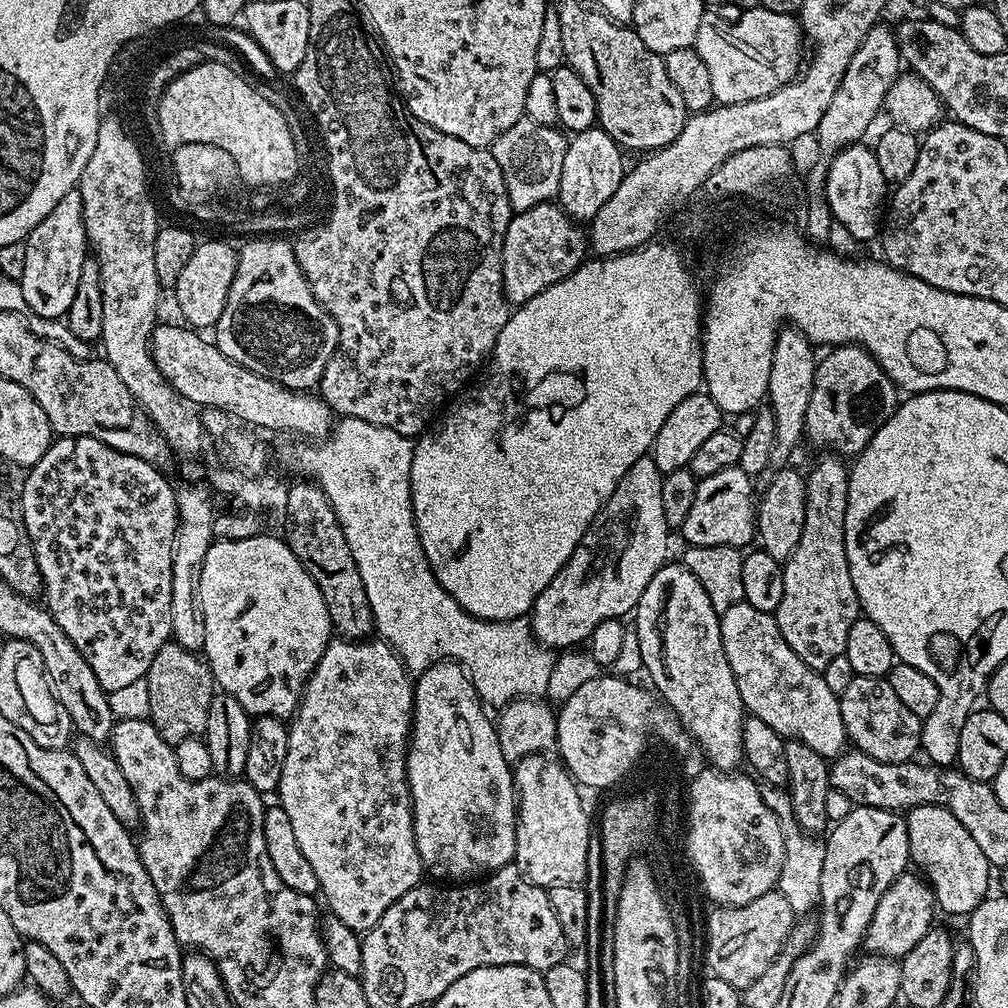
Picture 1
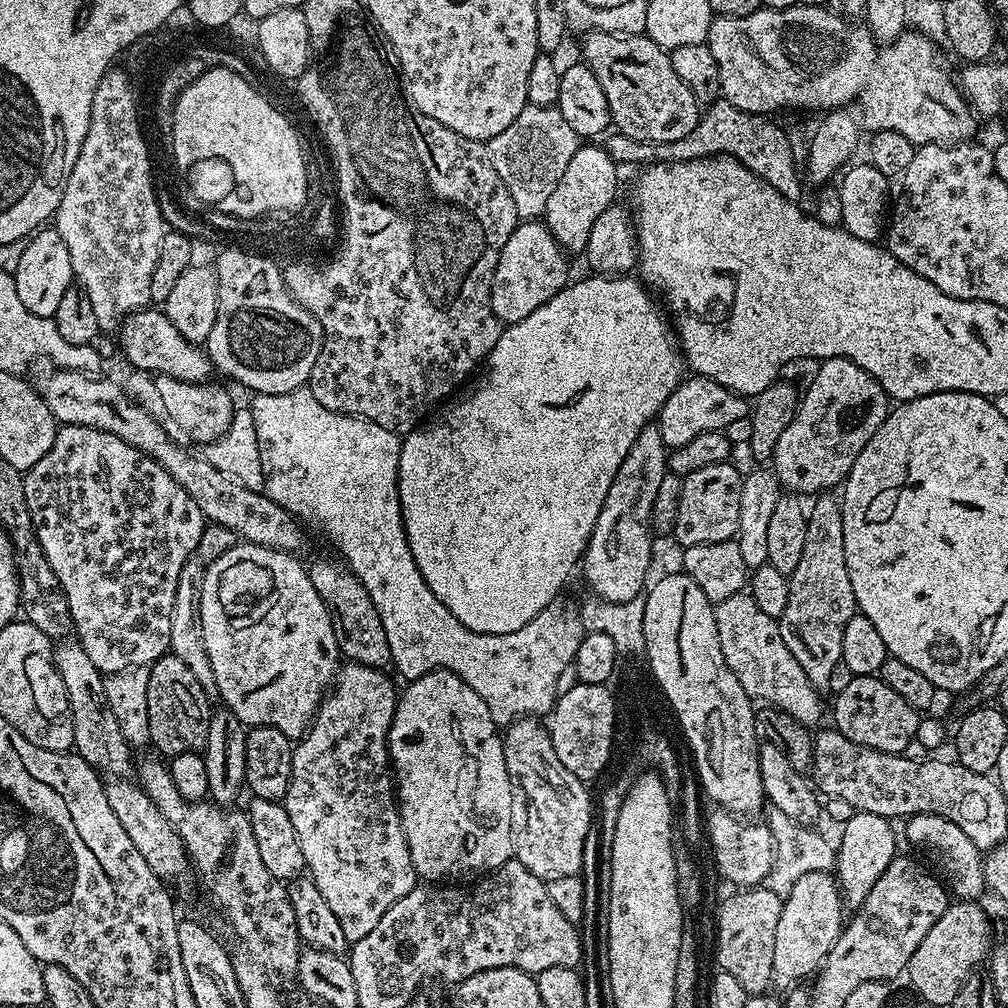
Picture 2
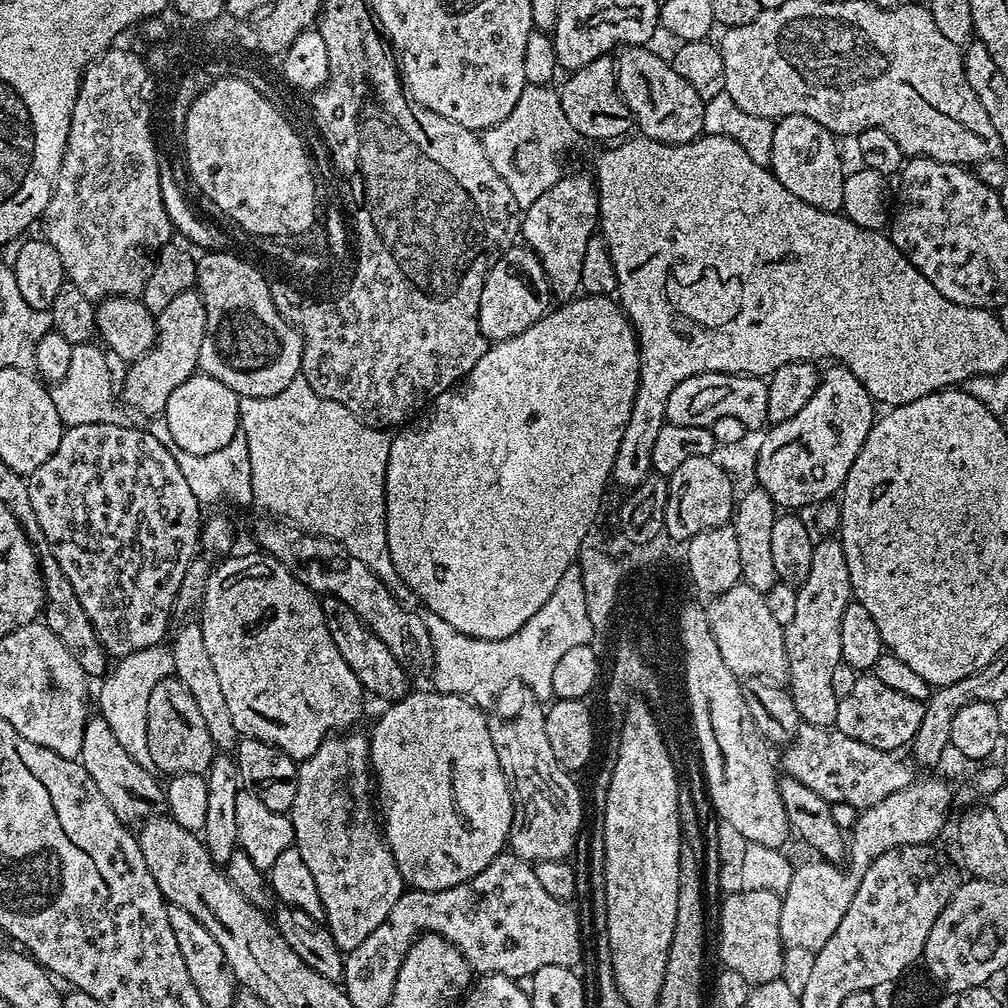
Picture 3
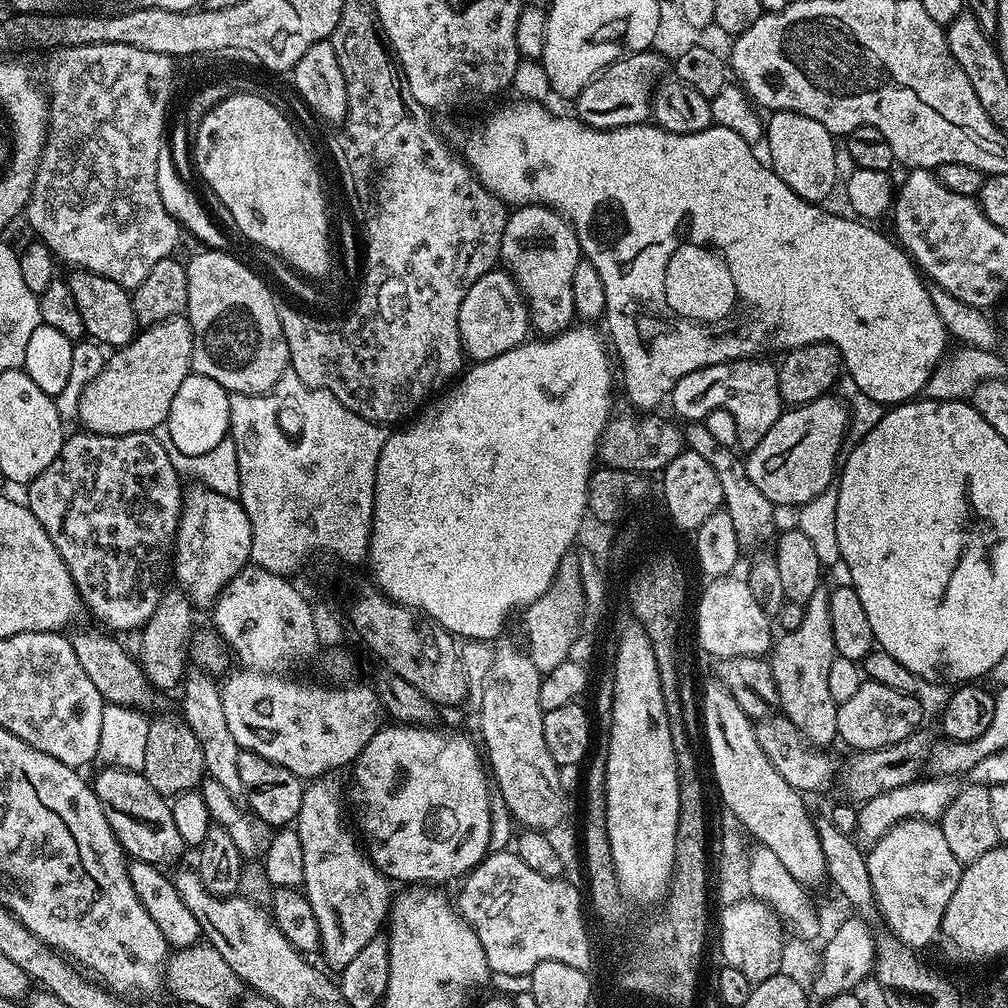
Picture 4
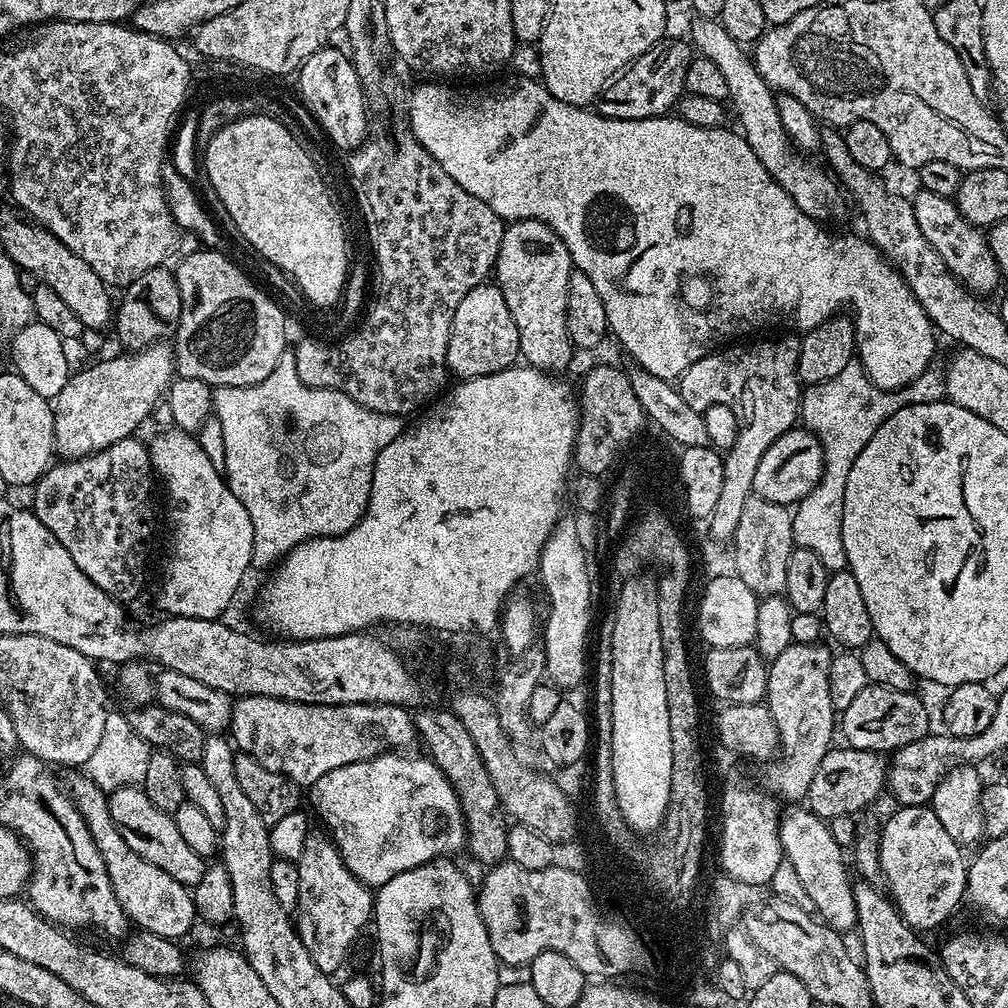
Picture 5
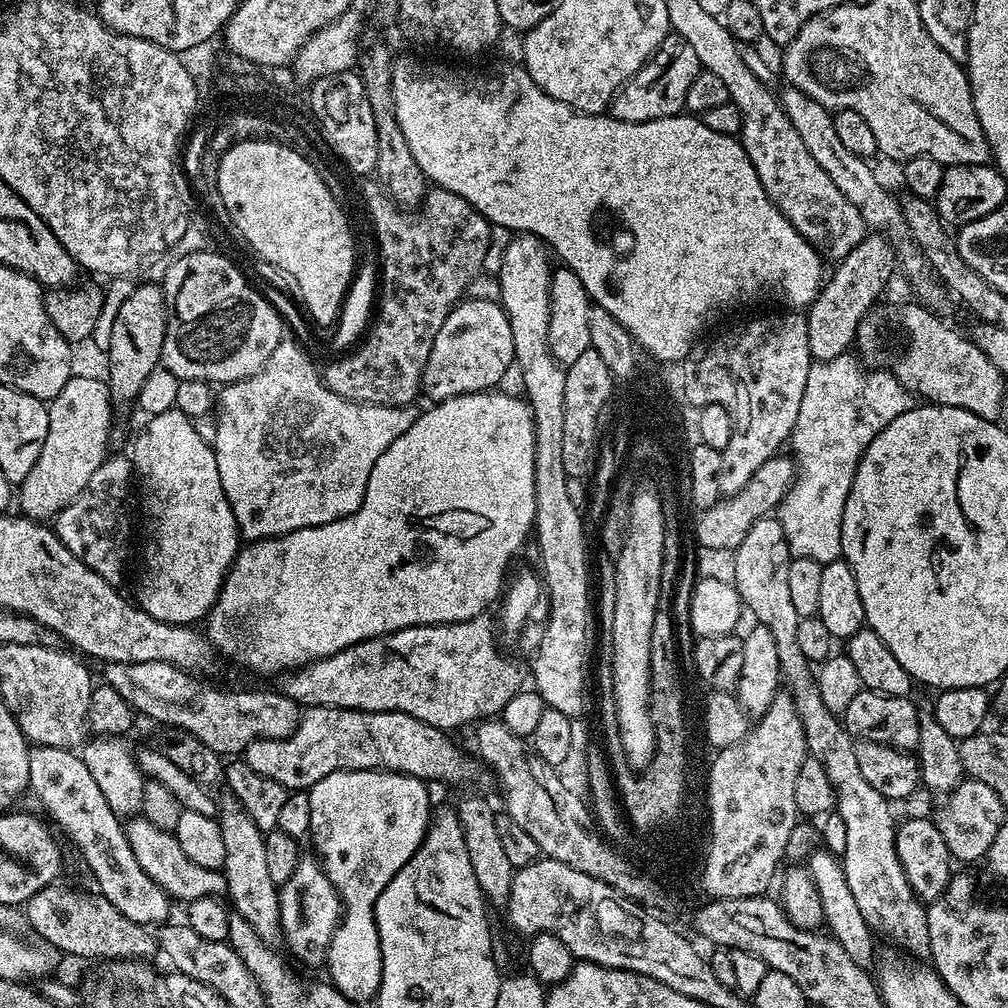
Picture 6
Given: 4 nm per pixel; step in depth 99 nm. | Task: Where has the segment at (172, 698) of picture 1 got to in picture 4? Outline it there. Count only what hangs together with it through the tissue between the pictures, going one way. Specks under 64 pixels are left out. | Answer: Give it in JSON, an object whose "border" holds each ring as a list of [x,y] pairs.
{"border":[[[156,714],[148,721],[146,762],[143,770],[146,782],[150,782],[150,786],[154,786],[154,790],[158,790],[158,794],[165,798],[199,789],[200,781],[206,776],[202,746],[198,738],[194,738],[194,730],[190,730],[183,715],[168,715]]]}

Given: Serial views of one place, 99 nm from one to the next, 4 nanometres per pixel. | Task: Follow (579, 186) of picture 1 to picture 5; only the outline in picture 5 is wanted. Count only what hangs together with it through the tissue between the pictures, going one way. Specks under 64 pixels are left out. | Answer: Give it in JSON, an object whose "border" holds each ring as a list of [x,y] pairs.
{"border":[[[514,220],[505,227],[494,269],[494,283],[502,290],[510,318],[518,326],[523,363],[541,372],[560,374],[572,360],[574,345],[568,334],[568,287],[574,271],[568,244],[537,220]]]}

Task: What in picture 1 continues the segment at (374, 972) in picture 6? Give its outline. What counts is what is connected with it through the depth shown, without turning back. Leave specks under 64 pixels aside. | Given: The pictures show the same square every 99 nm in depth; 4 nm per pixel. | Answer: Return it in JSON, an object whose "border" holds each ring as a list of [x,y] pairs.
{"border":[[[440,660],[437,664],[430,665],[428,669],[415,677],[412,689],[412,731],[408,738],[406,774],[408,775],[408,789],[412,795],[414,842],[418,846],[418,854],[420,855],[420,861],[424,864],[425,873],[436,882],[468,882],[473,878],[483,877],[485,874],[491,874],[513,863],[516,855],[518,797],[514,787],[514,772],[510,767],[510,761],[502,754],[502,746],[498,742],[495,723],[491,719],[488,721],[487,714],[489,715],[480,695],[474,690],[472,677],[456,661]]]}

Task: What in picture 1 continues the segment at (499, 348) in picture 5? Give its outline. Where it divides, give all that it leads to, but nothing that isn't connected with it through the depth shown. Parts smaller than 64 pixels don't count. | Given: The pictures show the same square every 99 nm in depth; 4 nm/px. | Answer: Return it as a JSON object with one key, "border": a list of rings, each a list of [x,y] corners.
{"border":[[[545,202],[515,213],[502,246],[502,282],[509,305],[525,304],[534,294],[542,294],[546,286],[569,276],[584,263],[589,248],[585,229],[569,218],[559,203]]]}

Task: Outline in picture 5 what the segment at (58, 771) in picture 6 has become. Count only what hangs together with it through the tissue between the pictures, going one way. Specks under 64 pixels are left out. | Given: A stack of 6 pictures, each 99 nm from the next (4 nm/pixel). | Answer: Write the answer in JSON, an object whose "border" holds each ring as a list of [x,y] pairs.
{"border":[[[80,774],[80,776],[74,777],[69,784],[66,784],[66,788],[76,804],[76,809],[82,814],[82,818],[94,838],[94,844],[98,846],[98,854],[102,854],[102,862],[106,862],[106,874],[110,874],[110,886],[114,886],[114,898],[122,906],[124,913],[128,915],[129,921],[139,931],[179,941],[180,936],[186,935],[191,930],[192,923],[197,923],[198,920],[191,891],[174,878],[170,878],[170,874],[166,874],[166,870],[158,870],[158,866],[146,862],[146,858],[138,858],[138,854],[134,854],[134,850],[130,850],[130,846],[126,846],[122,834],[118,834],[118,830],[114,826],[114,818],[110,818],[107,795],[96,783],[88,779],[87,775]]]}

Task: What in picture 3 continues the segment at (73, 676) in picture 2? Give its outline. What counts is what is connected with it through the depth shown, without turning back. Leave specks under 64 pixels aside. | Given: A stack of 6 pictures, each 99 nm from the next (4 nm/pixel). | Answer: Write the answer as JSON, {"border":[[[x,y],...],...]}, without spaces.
{"border":[[[99,714],[89,715],[86,730],[82,734],[82,750],[78,759],[86,774],[94,778],[98,794],[106,798],[106,806],[110,806],[110,810],[114,810],[116,817],[123,820],[125,825],[135,825],[153,815],[154,810],[165,807],[166,792],[162,784],[155,780],[157,777],[149,769],[138,766],[138,762],[134,762],[134,758],[130,758],[130,754],[122,750],[118,738],[114,738],[110,726],[106,726]]]}

